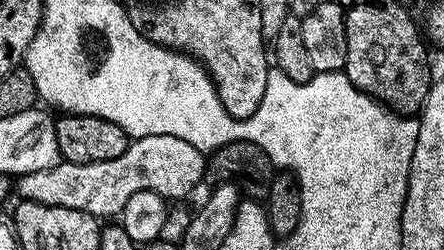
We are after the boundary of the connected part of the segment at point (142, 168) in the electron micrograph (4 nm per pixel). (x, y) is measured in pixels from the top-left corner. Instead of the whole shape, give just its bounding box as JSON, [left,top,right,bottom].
[16,136,208,220]

